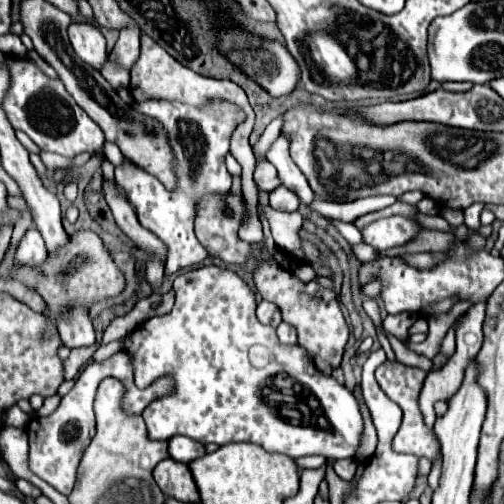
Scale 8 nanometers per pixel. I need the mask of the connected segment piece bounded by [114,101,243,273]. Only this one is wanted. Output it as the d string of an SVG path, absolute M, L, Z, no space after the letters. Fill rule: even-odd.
M151 101L135 103L135 109L147 117L155 117L163 125L175 157L173 165L177 187L173 191L165 189L157 177L137 167L129 159L125 159L121 167L115 167L114 176L117 185L125 191L127 201L133 205L139 223L167 245L165 273L177 273L185 267L201 263L207 257L205 247L199 243L193 231L197 205L207 193L229 193L231 189L231 175L225 167L225 155L229 151L231 129L243 121L243 111L229 101L215 101L215 109L175 109L173 101L169 103L171 109L157 109L157 103L153 103L151 109L149 103Z

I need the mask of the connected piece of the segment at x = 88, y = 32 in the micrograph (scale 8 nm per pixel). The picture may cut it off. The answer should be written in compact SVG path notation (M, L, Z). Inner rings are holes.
M71 23L69 39L75 55L83 63L95 67L95 71L103 67L103 61L107 61L107 49L105 49L105 37L97 27L93 27L91 23Z

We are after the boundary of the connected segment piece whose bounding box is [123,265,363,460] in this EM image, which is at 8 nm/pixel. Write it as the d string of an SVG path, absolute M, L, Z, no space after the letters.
M209 265L209 267L201 267L201 269L193 269L187 273L181 273L175 277L173 281L173 289L175 289L175 305L171 309L171 313L161 315L161 317L153 317L145 323L141 323L131 335L129 339L125 339L123 343L123 351L129 355L131 365L133 365L133 375L135 375L135 385L139 389L149 387L153 381L157 381L159 377L171 377L175 381L175 391L167 393L155 401L149 403L149 407L143 411L143 419L147 425L147 437L153 441L167 441L173 435L187 435L203 445L207 443L217 443L217 445L227 445L227 443L255 443L261 445L265 451L269 453L283 453L287 457L303 457L303 455L323 455L326 459L352 459L355 456L361 437L363 437L363 417L357 405L357 399L353 397L351 391L347 391L341 383L337 383L331 377L325 377L317 371L317 367L313 365L311 357L307 355L307 351L299 345L281 345L275 329L269 325L261 325L255 317L255 293L250 287L245 285L245 281L231 269L223 269L217 265Z

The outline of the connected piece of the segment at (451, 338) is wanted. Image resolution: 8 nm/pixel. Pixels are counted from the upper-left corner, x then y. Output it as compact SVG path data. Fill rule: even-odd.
M451 327L451 331L443 337L439 345L439 353L443 353L445 357L451 357L455 353L455 327Z

